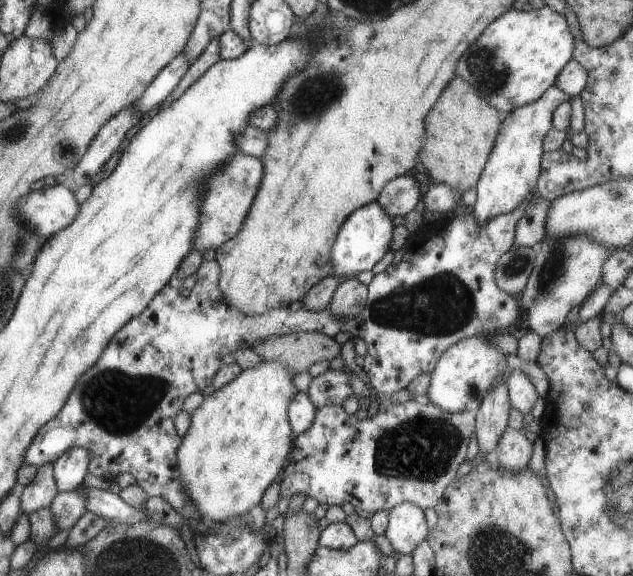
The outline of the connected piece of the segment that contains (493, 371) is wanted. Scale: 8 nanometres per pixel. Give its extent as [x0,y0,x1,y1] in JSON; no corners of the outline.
[425,335,512,412]

